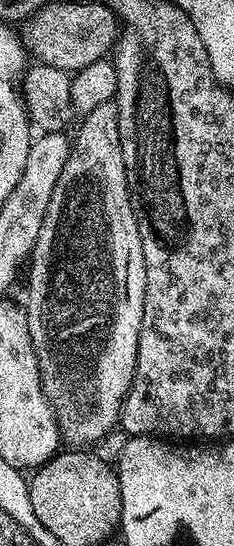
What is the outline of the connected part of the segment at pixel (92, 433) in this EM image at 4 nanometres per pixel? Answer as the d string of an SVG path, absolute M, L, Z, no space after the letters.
M113 101L101 103L88 114L83 115L82 124L71 147L71 154L53 189L44 220L41 222L40 235L36 238L33 252L28 262L30 283L26 286L24 309L28 320L28 336L32 336L32 348L40 368L42 391L50 402L52 412L58 421L61 441L70 448L86 448L89 442L98 442L113 426L119 425L122 416L122 401L130 391L136 370L136 352L140 338L140 320L144 320L144 292L146 291L146 265L144 264L143 241L140 240L139 226L130 202L130 190L127 188L127 170L124 168L123 149L120 148L118 109Z

